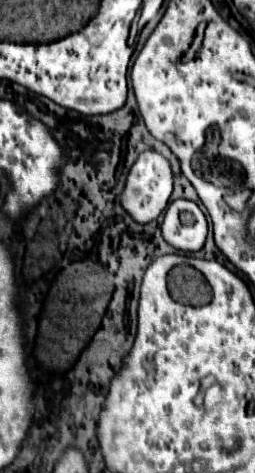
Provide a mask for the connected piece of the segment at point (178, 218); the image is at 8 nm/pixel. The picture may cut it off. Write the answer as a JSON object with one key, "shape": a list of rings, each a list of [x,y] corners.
{"shape":[[[174,200],[162,222],[164,240],[182,252],[196,252],[204,246],[208,222],[196,202]]]}

